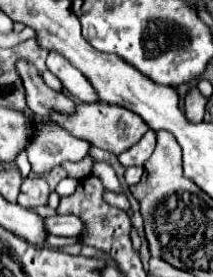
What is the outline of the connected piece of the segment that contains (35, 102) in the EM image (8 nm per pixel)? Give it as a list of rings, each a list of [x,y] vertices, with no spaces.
[[[19,60],[17,72],[23,78],[29,110],[33,110],[35,114],[41,114],[41,116],[49,116],[53,112],[55,114],[73,114],[75,112],[75,102],[71,98],[67,98],[63,92],[51,90],[43,82],[41,74],[37,72],[37,68],[33,64],[29,64],[27,60]]]

